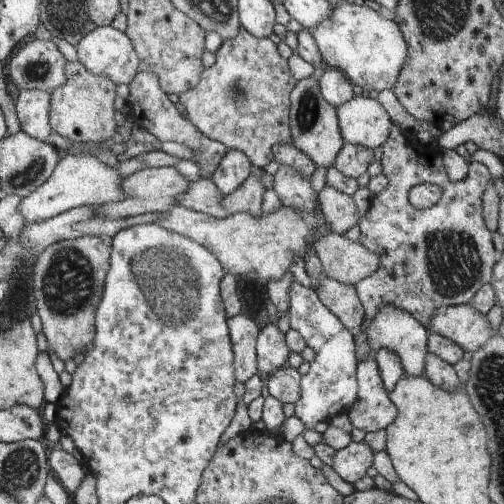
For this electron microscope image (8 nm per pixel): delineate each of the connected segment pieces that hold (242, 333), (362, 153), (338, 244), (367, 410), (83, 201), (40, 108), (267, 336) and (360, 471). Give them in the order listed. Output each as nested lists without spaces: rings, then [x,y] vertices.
[[[238,313],[228,318],[230,337],[234,354],[234,372],[238,382],[246,383],[256,372],[256,336],[258,328],[254,320]]]
[[[345,142],[342,150],[336,156],[333,167],[350,178],[358,178],[367,172],[372,162],[375,162],[372,148]]]
[[[330,232],[317,238],[313,248],[322,264],[323,274],[344,284],[355,286],[380,268],[378,254],[345,235]]]
[[[374,356],[359,363],[356,380],[358,400],[347,414],[353,428],[369,433],[390,426],[398,414],[398,408],[390,400]]]
[[[63,153],[52,176],[20,202],[18,210],[22,212],[22,216],[26,220],[25,224],[52,219],[65,211],[78,207],[98,207],[106,203],[124,200],[126,198],[126,192],[122,190],[124,178],[118,171],[119,167],[119,165],[108,166],[89,153],[72,155]]]
[[[21,89],[15,100],[20,128],[38,140],[44,140],[53,130],[50,126],[51,92],[40,89]]]
[[[269,322],[258,336],[258,376],[270,376],[280,366],[287,366],[289,354],[285,334]]]
[[[353,440],[346,448],[335,452],[332,468],[340,478],[354,484],[366,476],[368,468],[374,464],[374,457],[375,453],[365,441],[358,443]]]

